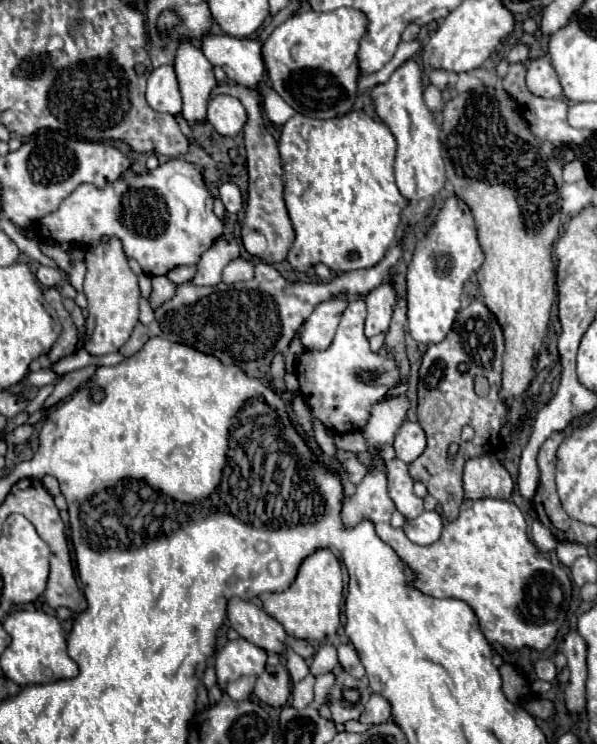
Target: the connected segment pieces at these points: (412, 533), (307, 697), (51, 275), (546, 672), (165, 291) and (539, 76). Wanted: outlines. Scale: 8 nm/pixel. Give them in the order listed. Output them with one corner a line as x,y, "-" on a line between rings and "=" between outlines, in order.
423,511
417,519
407,521
407,527
403,525
405,535
417,543
417,545
431,545
441,537
443,521
437,511
=
309,673
303,681
299,681
299,683
293,685
291,705
295,709
303,709
303,707
307,707
313,701
313,683
315,683
315,677
=
41,265
41,267
37,269
35,277
41,281
43,287
57,287
57,285
61,285
61,281
63,281
63,273
61,273
59,269
55,269
55,267
45,267
45,265
=
539,659
535,663
535,673
543,681
553,681
557,675
557,669
555,669
555,663
551,659
=
166,275
153,277
153,293
149,297
149,303
153,309
157,309
163,301
171,299
175,291
175,283
171,283
=
547,57
527,63
527,87
539,97
561,97
561,83

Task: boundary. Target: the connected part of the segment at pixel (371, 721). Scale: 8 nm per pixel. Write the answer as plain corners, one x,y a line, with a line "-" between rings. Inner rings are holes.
371,695
369,703
365,705
365,711
359,717
359,721
367,725
379,725
389,719
391,719
391,707
389,707
389,701
381,695

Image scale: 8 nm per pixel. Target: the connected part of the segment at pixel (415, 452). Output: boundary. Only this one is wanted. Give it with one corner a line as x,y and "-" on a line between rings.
405,421
395,435
395,453
397,459
413,463
425,451
425,431
419,423

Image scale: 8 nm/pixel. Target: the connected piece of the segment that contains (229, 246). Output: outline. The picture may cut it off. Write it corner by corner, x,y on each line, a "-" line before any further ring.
219,237
203,255
201,261
197,263
197,275
193,277
193,283
197,285
213,285
221,281
221,271
225,265
233,259
241,257
239,243
233,239

